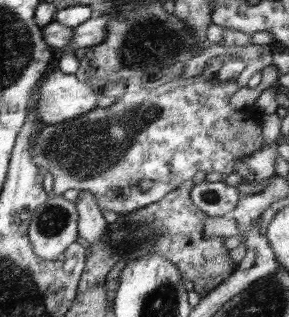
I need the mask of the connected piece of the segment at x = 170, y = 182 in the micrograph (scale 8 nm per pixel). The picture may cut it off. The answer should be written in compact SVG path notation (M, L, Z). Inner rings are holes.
M194 76L186 80L174 79L170 82L166 82L156 88L145 88L142 87L140 90L127 90L121 94L118 101L110 104L108 107L96 107L84 113L80 116L76 116L67 121L42 125L36 137L32 139L32 145L30 145L30 150L32 150L32 158L34 162L40 166L43 172L50 172L54 179L54 194L62 195L64 192L70 189L76 189L77 191L85 191L90 195L94 195L94 199L98 204L98 207L103 212L114 212L119 216L128 215L136 210L141 210L149 206L154 205L156 202L164 199L169 193L177 190L180 185L189 184L192 178L198 174L198 172L224 172L224 174L231 174L236 172L236 161L241 161L242 159L252 155L252 153L260 150L264 146L264 136L262 136L262 130L260 130L261 120L251 114L248 109L236 109L234 106L230 105L231 96L240 88L237 84L237 80L231 81L218 81L218 79L205 80L201 76ZM140 180L150 180L152 182L152 187L150 190L142 191L138 187L138 182Z

